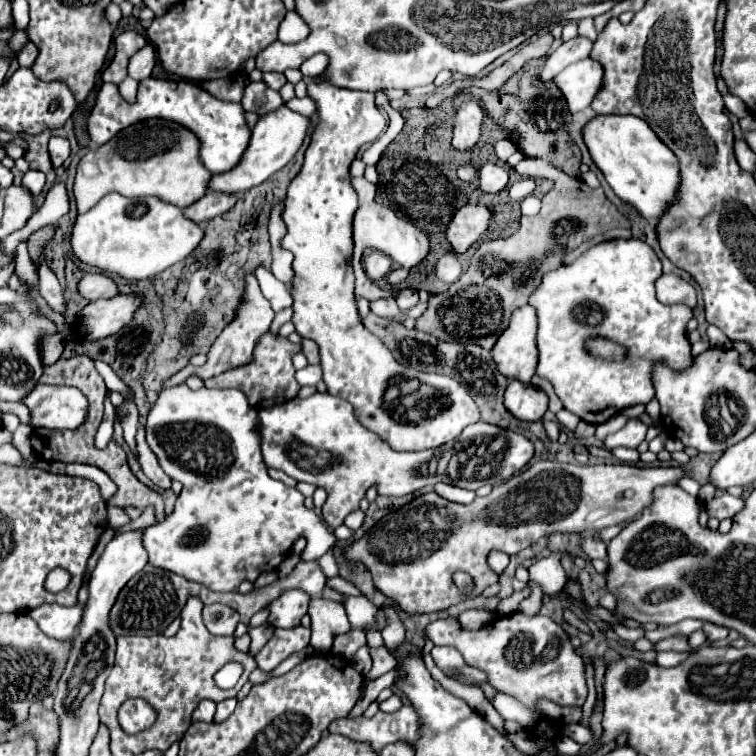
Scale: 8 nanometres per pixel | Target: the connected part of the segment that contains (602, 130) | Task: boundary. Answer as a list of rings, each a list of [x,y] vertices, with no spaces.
[[[599,114],[583,126],[583,142],[613,192],[633,204],[639,214],[655,226],[679,188],[679,162],[675,162],[671,150],[657,138],[649,124],[637,116]]]

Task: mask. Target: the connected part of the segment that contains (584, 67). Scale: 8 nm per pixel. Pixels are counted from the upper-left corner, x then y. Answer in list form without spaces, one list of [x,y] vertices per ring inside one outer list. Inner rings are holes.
[[[585,58],[567,66],[553,78],[553,82],[567,100],[569,112],[579,112],[585,110],[599,92],[599,86],[603,84],[603,68],[595,60]]]

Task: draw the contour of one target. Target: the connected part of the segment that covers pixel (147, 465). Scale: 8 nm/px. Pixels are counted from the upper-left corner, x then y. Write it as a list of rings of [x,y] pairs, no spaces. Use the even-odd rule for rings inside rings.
[[[145,428],[137,430],[137,450],[139,450],[139,464],[141,464],[143,472],[145,472],[145,476],[153,484],[157,484],[159,488],[163,488],[163,490],[171,488],[171,478],[161,470],[155,454],[151,452],[151,448],[145,442]]]

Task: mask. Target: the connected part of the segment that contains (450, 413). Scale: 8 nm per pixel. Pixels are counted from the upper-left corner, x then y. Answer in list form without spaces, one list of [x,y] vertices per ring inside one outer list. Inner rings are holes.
[[[303,78],[303,82],[307,84],[307,96],[317,104],[319,120],[311,134],[303,168],[287,190],[283,210],[287,234],[281,244],[295,256],[295,278],[289,284],[295,300],[291,322],[301,338],[311,338],[319,344],[327,392],[353,404],[355,416],[367,430],[379,434],[393,450],[415,452],[441,446],[465,426],[479,422],[475,400],[453,378],[449,378],[447,390],[441,382],[431,382],[429,376],[425,390],[419,372],[399,364],[389,348],[365,330],[353,296],[355,278],[349,258],[353,246],[351,218],[357,210],[357,194],[349,182],[349,164],[363,144],[379,138],[385,130],[385,118],[375,106],[373,92],[353,92],[317,78]],[[395,378],[401,380],[401,386],[397,382],[397,390],[389,390]],[[417,380],[423,388],[409,388]]]

